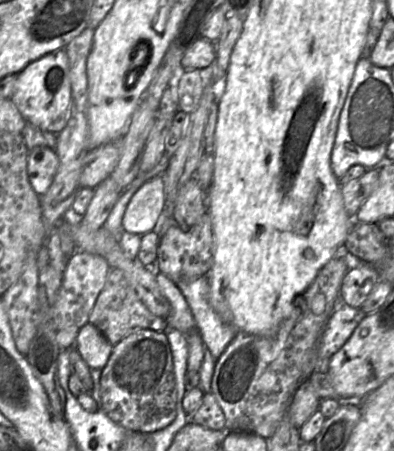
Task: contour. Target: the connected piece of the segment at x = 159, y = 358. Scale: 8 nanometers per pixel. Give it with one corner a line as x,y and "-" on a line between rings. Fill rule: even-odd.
141,329
113,346
100,379
102,409
129,432
152,433
167,427
176,417
173,359
166,331

